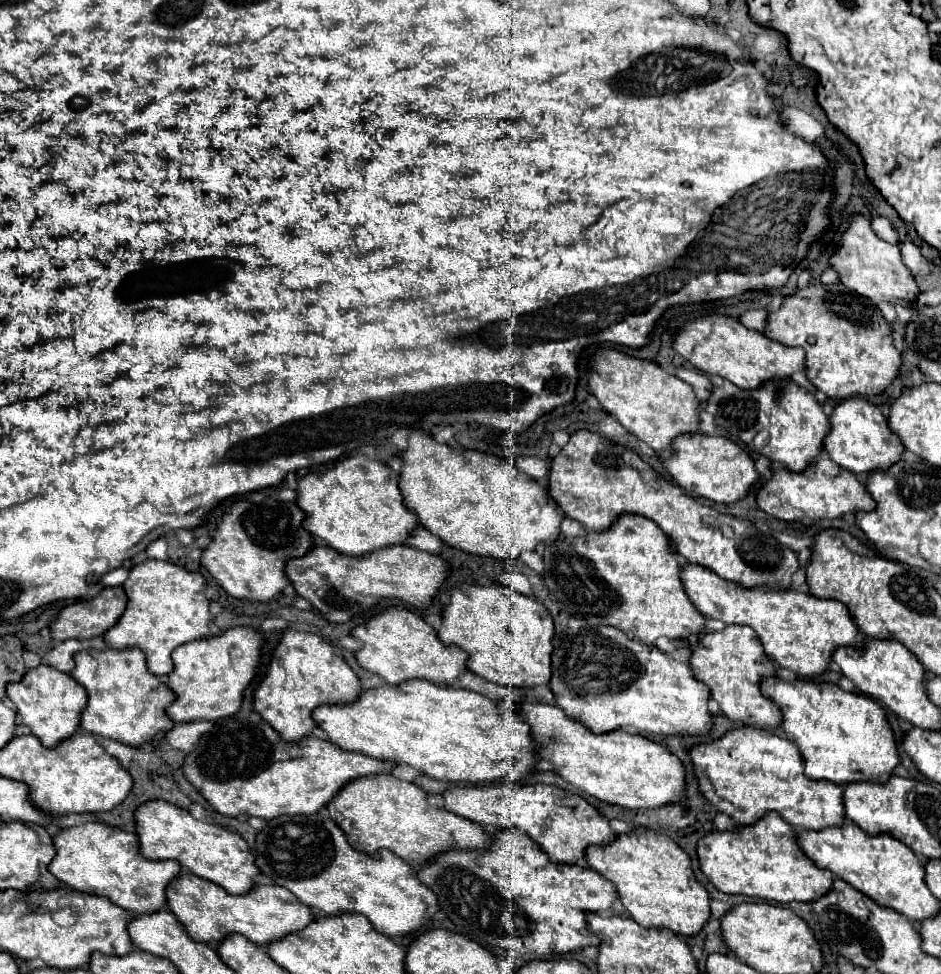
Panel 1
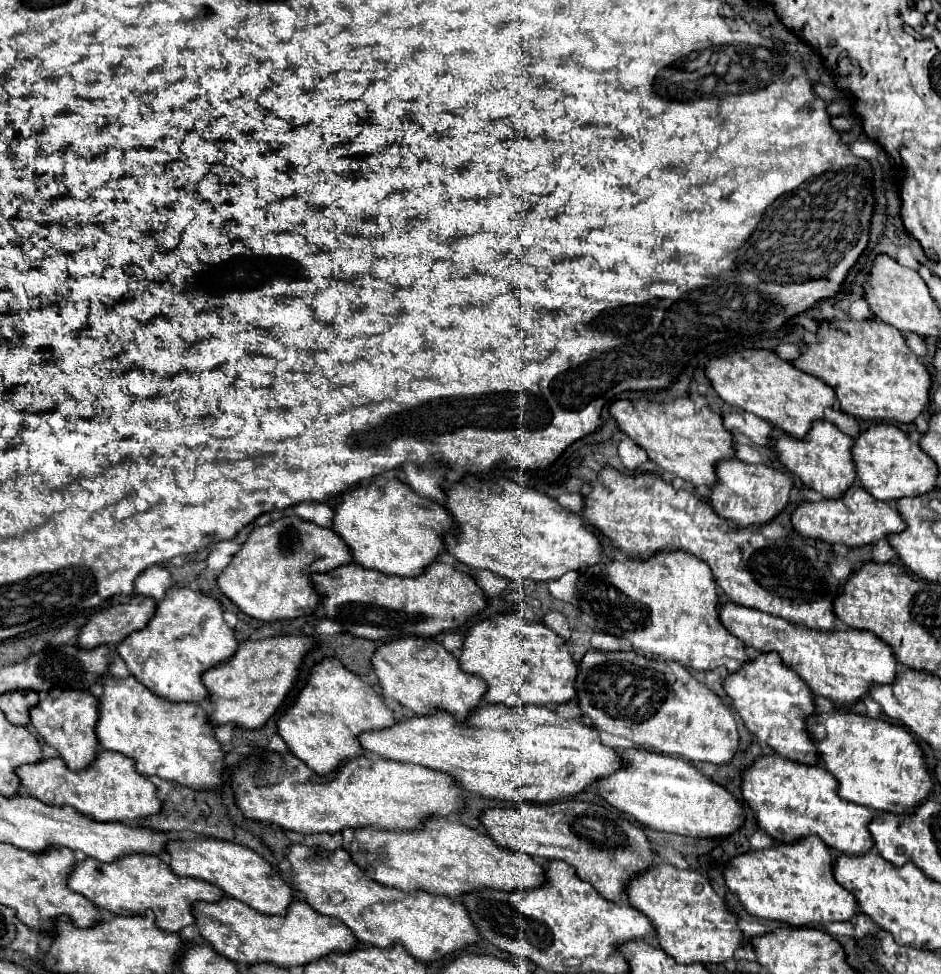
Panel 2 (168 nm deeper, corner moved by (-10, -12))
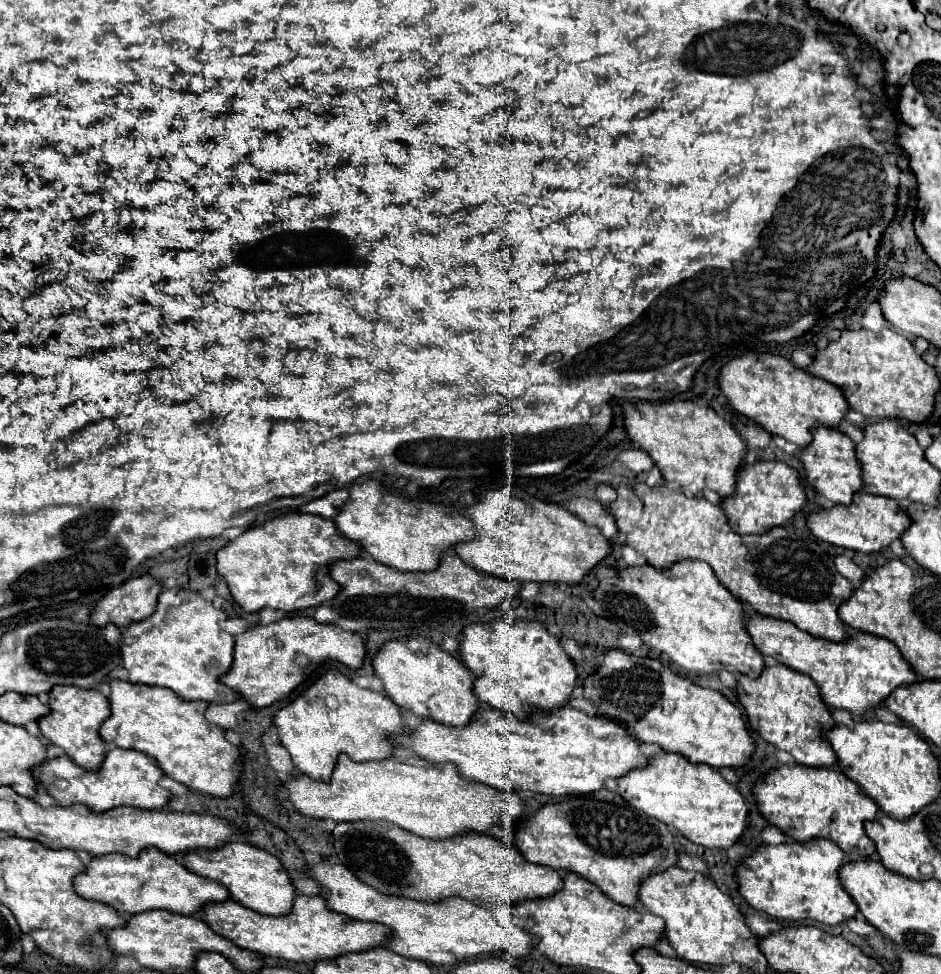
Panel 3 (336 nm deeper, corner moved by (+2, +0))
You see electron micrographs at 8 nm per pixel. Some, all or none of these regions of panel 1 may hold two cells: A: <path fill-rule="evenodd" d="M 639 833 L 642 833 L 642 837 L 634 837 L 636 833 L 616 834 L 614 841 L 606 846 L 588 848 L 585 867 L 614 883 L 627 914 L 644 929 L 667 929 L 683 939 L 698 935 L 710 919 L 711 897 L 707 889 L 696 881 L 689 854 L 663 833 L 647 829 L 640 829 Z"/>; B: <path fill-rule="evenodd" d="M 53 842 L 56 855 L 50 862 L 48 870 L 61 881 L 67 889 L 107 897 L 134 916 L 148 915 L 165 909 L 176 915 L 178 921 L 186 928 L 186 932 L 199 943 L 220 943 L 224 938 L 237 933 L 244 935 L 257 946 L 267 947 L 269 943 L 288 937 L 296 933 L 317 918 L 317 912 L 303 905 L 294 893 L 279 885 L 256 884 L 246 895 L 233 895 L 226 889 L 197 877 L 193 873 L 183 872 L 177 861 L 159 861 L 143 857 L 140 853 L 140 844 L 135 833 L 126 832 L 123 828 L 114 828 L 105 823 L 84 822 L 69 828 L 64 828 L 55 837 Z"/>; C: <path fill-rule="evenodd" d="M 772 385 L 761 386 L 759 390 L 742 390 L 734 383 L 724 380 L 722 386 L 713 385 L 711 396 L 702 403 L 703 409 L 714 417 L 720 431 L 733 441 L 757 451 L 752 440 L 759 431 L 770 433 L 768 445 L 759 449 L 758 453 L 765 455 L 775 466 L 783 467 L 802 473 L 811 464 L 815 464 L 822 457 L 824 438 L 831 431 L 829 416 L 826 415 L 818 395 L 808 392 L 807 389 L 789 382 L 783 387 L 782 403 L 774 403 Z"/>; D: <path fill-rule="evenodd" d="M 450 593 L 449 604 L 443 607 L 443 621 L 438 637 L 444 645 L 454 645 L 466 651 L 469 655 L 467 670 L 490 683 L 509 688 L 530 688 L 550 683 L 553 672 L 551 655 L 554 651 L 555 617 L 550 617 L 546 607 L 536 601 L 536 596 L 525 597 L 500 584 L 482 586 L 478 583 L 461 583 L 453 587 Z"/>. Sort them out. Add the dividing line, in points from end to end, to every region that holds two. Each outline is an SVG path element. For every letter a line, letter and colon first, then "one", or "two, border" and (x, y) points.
A: one
B: two, border (182, 871), (165, 889), (166, 908)
C: one
D: one

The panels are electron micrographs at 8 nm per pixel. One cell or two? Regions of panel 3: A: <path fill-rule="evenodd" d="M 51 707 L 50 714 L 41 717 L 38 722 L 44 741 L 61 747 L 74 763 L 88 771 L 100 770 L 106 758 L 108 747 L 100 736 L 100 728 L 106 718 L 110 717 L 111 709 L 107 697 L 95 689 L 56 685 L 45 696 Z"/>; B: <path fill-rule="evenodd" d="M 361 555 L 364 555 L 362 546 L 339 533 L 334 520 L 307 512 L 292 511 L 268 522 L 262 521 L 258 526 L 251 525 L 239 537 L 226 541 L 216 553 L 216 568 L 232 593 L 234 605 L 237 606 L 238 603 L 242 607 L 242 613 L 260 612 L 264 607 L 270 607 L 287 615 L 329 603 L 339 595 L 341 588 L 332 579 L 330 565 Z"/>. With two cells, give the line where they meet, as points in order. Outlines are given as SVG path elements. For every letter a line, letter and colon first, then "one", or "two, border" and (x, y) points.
A: one
B: one

